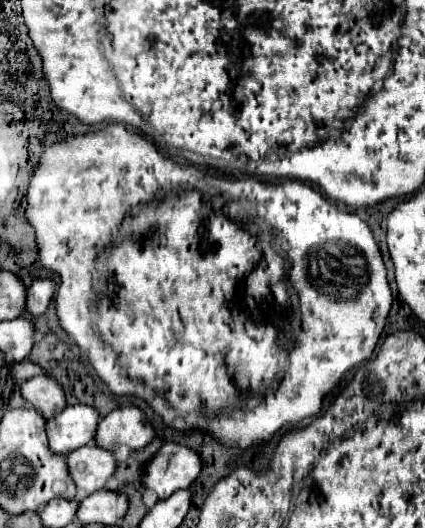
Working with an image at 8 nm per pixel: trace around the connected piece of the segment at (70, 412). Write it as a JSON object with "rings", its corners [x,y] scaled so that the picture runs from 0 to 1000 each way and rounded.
{"rings":[[[186,763],[153,771],[139,786],[111,797],[115,847],[129,858],[167,858],[181,847],[224,839],[224,816],[238,786],[224,771]]]}

